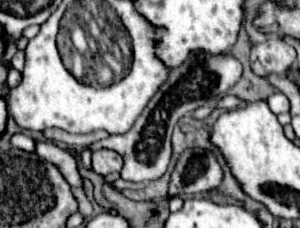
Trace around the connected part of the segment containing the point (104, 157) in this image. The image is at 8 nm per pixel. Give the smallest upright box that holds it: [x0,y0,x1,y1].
[93,150,123,176]

